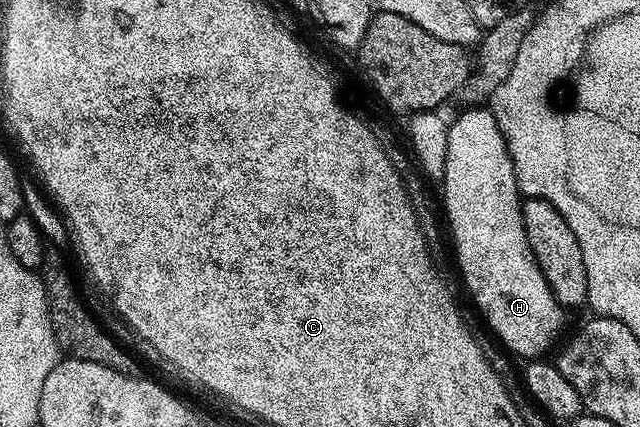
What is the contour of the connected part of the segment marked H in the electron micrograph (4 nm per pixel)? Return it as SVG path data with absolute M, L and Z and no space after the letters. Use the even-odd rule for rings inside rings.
M469 106L466 112L459 113L454 120L451 120L447 134L447 166L445 167L443 187L445 187L445 212L449 215L449 232L453 235L453 248L457 251L457 264L461 267L461 276L465 279L465 288L469 291L470 298L477 303L482 318L489 323L490 330L501 339L501 344L507 351L514 352L517 356L529 356L525 358L544 357L546 355L544 352L556 342L557 335L560 334L561 327L565 324L567 312L555 298L551 286L547 286L547 278L543 278L543 270L527 242L527 230L523 226L523 214L521 213L523 197L517 191L517 179L511 162L511 154L507 150L503 130L499 130L499 122L494 118L488 107Z

